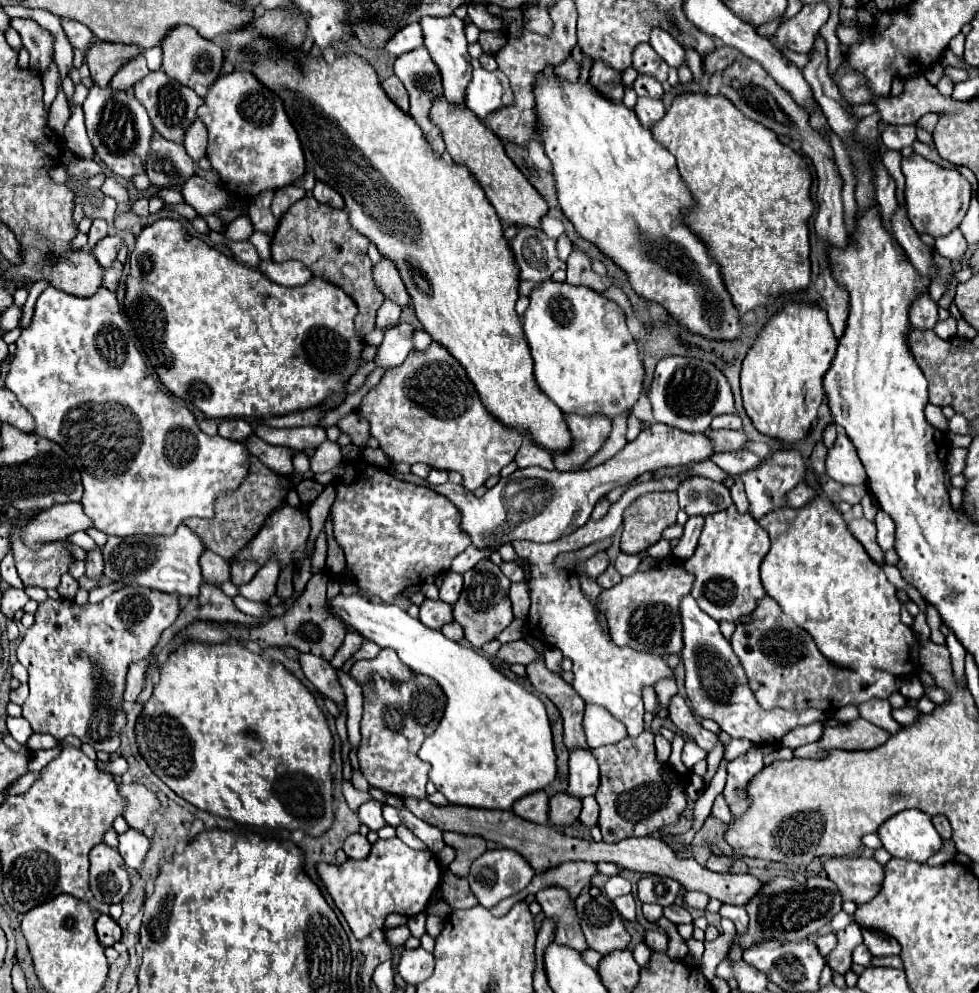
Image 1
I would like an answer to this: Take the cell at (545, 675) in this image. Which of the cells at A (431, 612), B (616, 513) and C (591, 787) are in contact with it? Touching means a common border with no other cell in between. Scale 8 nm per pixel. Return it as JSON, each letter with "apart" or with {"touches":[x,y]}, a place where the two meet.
{"A":"apart","B":{"touches":[578,693]},"C":{"touches":[579,747]}}

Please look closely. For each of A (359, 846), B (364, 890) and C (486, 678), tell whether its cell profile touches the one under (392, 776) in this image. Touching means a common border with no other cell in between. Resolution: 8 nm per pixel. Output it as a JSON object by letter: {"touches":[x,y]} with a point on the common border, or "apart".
{"A":"apart","B":"apart","C":{"touches":[438,722]}}

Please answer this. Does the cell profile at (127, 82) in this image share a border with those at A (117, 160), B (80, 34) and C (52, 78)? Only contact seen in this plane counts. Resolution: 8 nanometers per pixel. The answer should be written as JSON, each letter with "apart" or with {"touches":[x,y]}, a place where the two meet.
{"A":{"touches":[119,90]},"B":"apart","C":"apart"}

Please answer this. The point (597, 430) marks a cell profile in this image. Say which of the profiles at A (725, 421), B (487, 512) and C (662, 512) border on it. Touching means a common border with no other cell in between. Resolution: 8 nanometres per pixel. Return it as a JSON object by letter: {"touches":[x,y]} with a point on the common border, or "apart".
{"A":"apart","B":{"touches":[568,471]},"C":"apart"}

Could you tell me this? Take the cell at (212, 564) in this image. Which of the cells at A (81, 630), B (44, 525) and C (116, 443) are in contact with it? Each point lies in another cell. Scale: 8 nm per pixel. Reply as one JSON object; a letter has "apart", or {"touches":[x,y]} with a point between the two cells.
{"A":"apart","B":"apart","C":"apart"}

